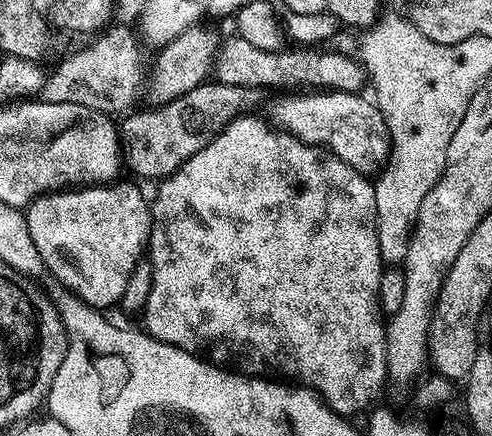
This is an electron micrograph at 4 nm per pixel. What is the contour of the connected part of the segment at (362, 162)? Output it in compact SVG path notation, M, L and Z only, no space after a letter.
M348 91L284 93L269 101L267 118L285 134L311 147L331 151L355 171L376 173L388 158L388 130L379 107L371 98L364 97L363 94Z

